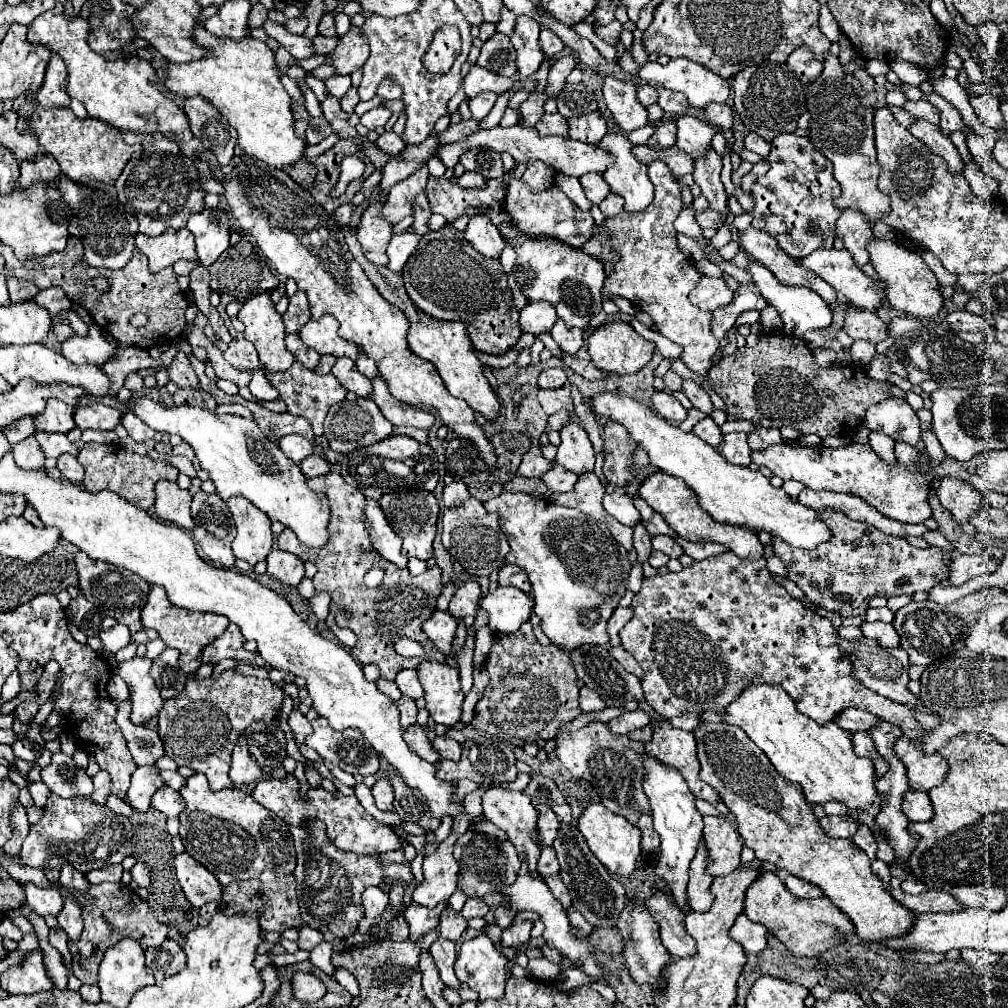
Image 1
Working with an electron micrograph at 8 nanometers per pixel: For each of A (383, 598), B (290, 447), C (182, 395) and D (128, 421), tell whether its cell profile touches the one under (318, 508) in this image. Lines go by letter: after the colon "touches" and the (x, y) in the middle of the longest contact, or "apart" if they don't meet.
A: touches (328, 524)
B: touches (284, 454)
C: touches (193, 405)
D: touches (141, 419)

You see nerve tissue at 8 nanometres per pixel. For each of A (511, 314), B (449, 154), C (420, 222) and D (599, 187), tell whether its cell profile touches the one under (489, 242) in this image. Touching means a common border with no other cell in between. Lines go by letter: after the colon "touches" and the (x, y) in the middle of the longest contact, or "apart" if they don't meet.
A: touches (476, 249)
B: apart
C: apart
D: apart

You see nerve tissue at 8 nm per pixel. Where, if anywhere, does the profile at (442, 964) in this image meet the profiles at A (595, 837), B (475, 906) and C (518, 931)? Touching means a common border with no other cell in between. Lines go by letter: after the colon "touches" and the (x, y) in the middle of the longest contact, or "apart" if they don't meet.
A: apart
B: apart
C: apart

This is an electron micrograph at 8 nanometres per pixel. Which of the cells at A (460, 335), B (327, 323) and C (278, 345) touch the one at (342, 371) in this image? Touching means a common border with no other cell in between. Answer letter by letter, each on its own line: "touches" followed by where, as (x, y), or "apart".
A: apart
B: touches (347, 356)
C: apart

